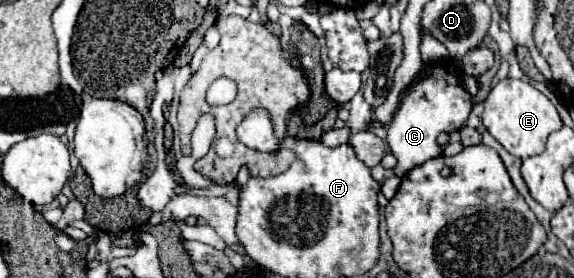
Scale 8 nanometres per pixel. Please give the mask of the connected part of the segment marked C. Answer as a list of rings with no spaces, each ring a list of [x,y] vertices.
[[[450,59],[436,61],[436,63],[430,63],[424,69],[422,77],[416,83],[412,83],[410,89],[404,93],[400,109],[396,111],[392,123],[388,125],[388,145],[398,159],[398,165],[394,169],[394,173],[398,177],[404,177],[410,169],[422,165],[424,161],[442,155],[442,149],[436,143],[436,137],[442,131],[464,127],[464,123],[472,111],[474,95],[470,95],[462,87],[460,75],[462,73],[454,61],[450,61]]]

